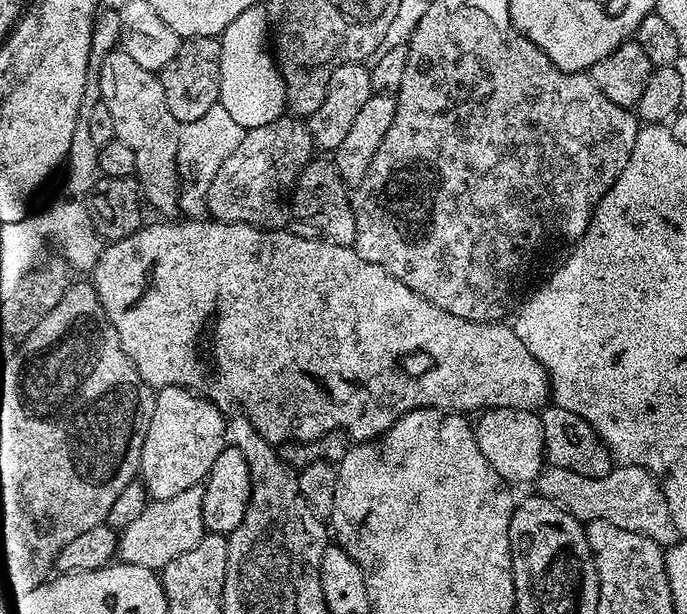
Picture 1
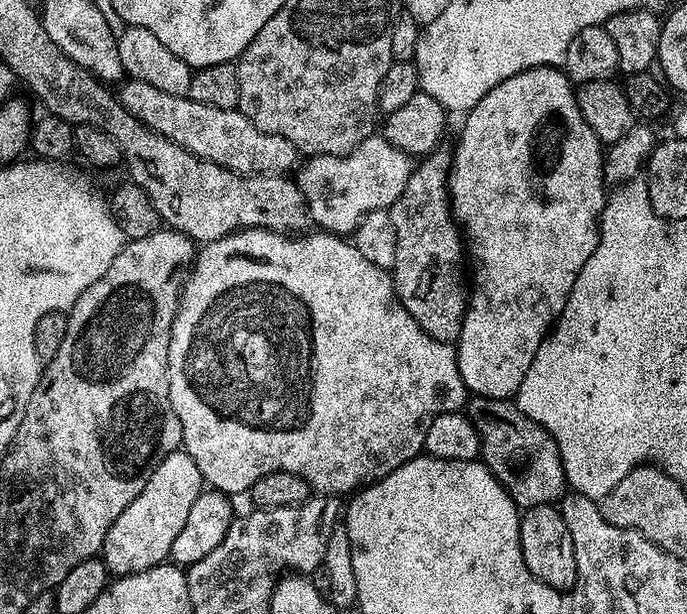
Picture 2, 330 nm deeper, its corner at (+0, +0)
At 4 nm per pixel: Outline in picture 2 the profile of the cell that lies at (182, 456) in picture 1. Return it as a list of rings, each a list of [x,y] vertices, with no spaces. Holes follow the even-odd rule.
[[[177,450],[162,458],[146,486],[142,486],[138,498],[118,514],[114,526],[110,526],[106,534],[102,559],[109,573],[119,578],[165,563],[172,555],[174,538],[178,538],[190,514],[190,506],[194,506],[194,498],[200,496],[204,487],[202,474],[188,452]]]

